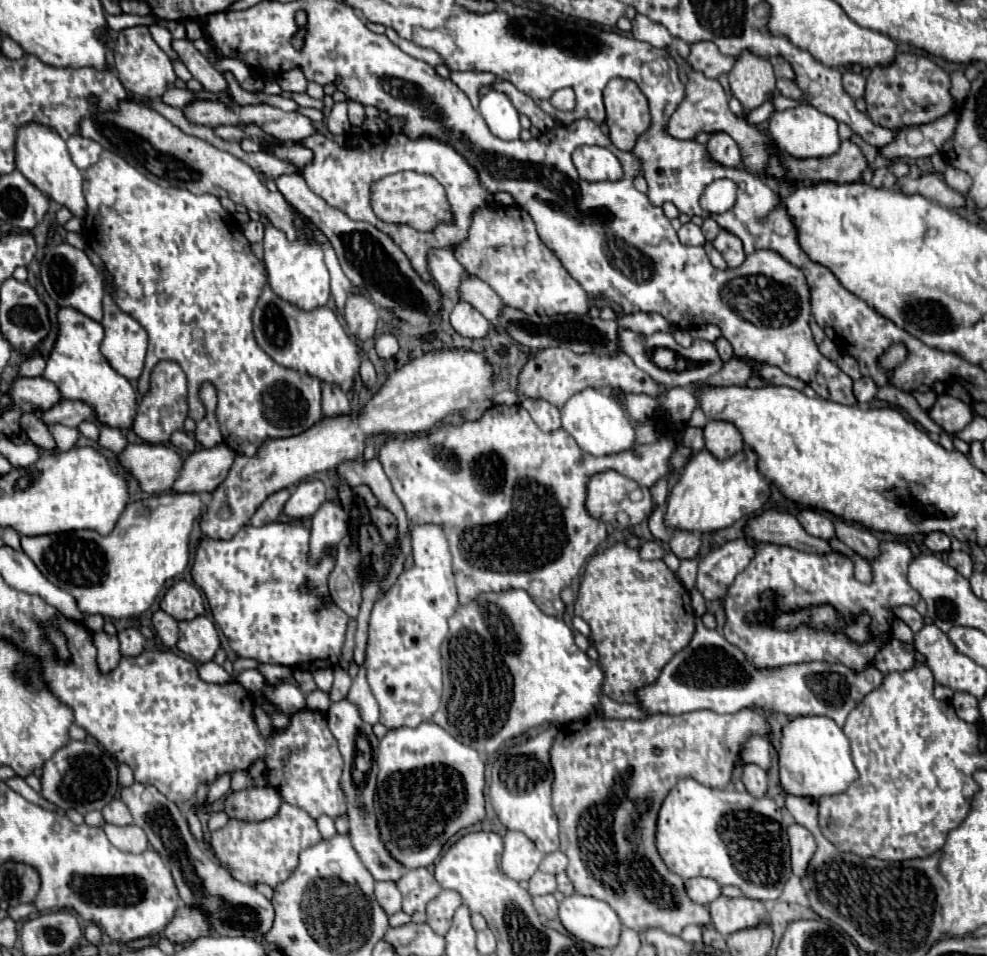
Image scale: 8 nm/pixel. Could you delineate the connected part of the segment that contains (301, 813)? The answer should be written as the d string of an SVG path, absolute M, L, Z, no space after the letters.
M281 804L281 810L271 820L263 822L239 822L235 818L229 820L225 828L213 832L211 848L217 856L217 862L231 870L231 874L237 880L249 886L263 882L273 888L279 882L283 882L297 866L301 850L315 846L319 840L321 834L317 830L317 822L309 814L305 814L305 810L291 804Z

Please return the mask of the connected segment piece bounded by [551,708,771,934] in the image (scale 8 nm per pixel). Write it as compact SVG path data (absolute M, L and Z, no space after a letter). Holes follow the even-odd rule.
M755 708L739 710L737 714L717 714L713 710L695 710L679 716L655 714L645 718L645 722L593 718L563 724L551 748L553 810L561 826L561 852L569 858L565 874L573 882L575 892L607 902L617 912L623 926L637 932L661 928L669 934L681 934L681 930L689 924L707 926L711 922L709 910L687 898L683 880L673 874L657 854L657 812L669 790L681 778L695 778L711 788L727 788L743 744L751 736L769 734L769 722ZM655 746L661 748L659 756L651 752ZM637 846L639 854L635 856L639 856L637 860L641 860L641 866L637 866L637 862L629 864L629 854L633 854L633 848Z

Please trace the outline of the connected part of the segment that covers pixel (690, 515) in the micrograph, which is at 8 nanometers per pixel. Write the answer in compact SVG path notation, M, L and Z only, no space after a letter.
M703 448L693 460L687 462L679 482L671 490L665 524L689 532L715 532L757 512L769 500L769 494L769 482L759 474L757 456L751 448L743 448L727 460L717 460Z

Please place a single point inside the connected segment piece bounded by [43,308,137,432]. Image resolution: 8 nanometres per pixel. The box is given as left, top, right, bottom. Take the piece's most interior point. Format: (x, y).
(76, 365)

